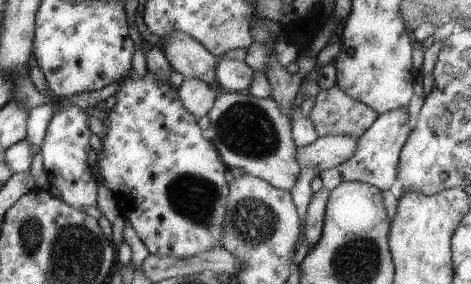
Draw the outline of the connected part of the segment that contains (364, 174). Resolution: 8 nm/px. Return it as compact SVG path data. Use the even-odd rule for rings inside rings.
M404 107L393 108L383 112L376 120L357 138L356 150L342 164L329 169L322 169L317 176L320 177L322 187L331 191L337 184L344 181L358 181L375 186L380 192L390 188L397 173L399 152L412 130L414 119L408 115Z

